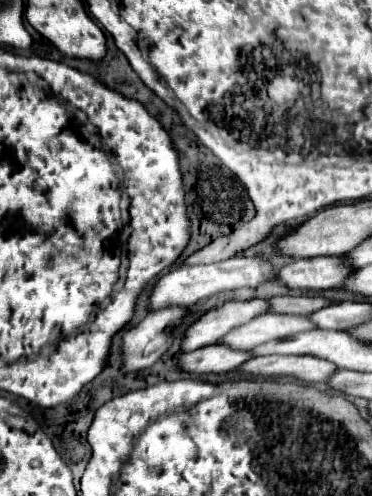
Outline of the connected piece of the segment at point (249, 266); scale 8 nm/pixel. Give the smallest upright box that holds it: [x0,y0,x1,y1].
[147,256,275,312]

